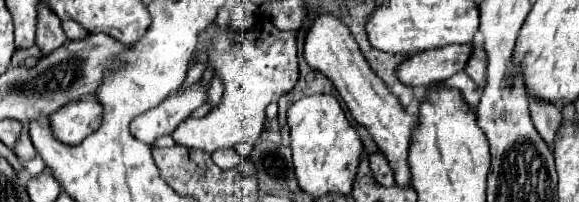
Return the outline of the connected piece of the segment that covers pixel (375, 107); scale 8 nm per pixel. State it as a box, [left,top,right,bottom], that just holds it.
[303,16,417,186]

